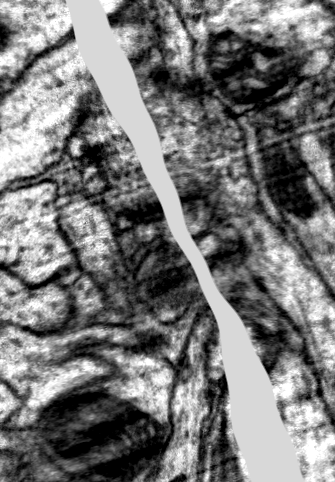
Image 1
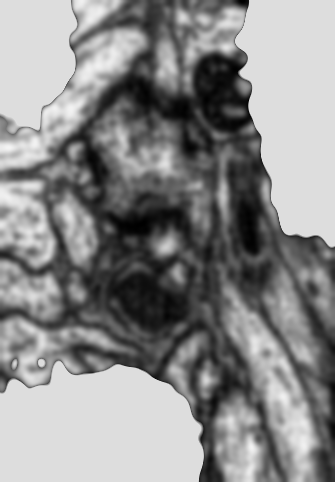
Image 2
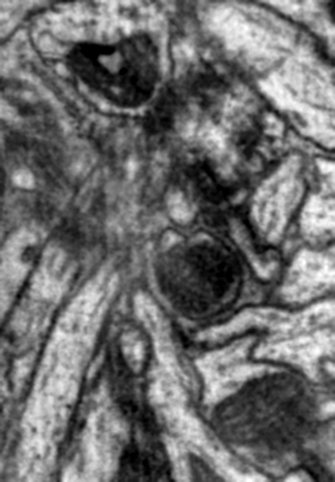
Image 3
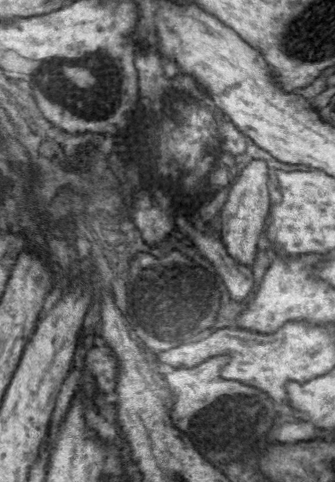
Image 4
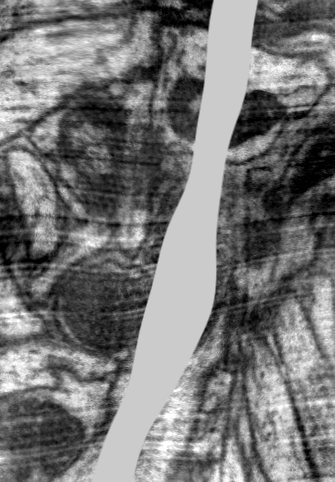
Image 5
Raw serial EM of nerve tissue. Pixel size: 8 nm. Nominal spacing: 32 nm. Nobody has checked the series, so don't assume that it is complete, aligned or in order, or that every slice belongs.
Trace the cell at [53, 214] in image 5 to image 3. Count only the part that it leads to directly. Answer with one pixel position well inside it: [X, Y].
[272, 204]

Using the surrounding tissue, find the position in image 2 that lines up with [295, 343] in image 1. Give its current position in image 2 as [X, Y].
[239, 373]

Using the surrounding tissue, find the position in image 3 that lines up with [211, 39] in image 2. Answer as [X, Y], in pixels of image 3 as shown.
[141, 14]

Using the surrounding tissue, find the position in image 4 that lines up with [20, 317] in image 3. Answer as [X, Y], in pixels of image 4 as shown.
[3, 320]

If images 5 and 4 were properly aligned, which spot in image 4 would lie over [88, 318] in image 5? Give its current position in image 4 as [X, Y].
[192, 306]

